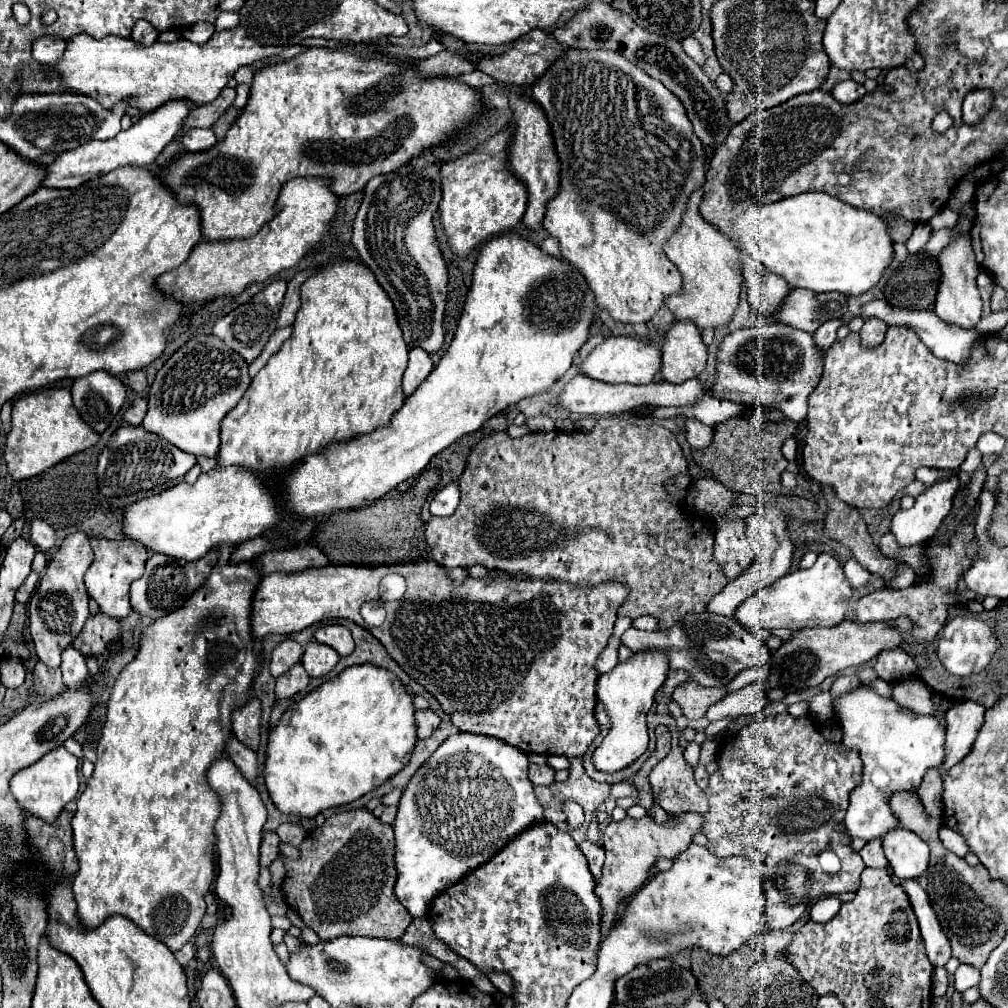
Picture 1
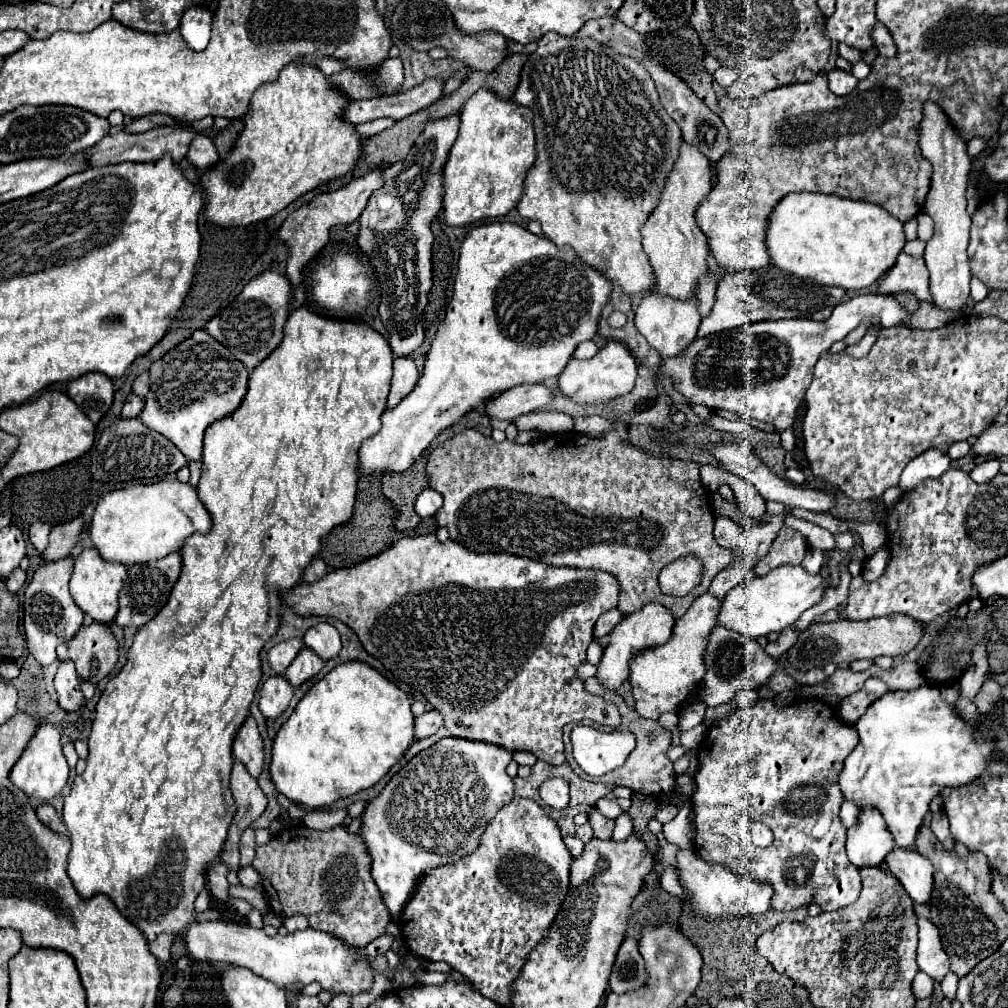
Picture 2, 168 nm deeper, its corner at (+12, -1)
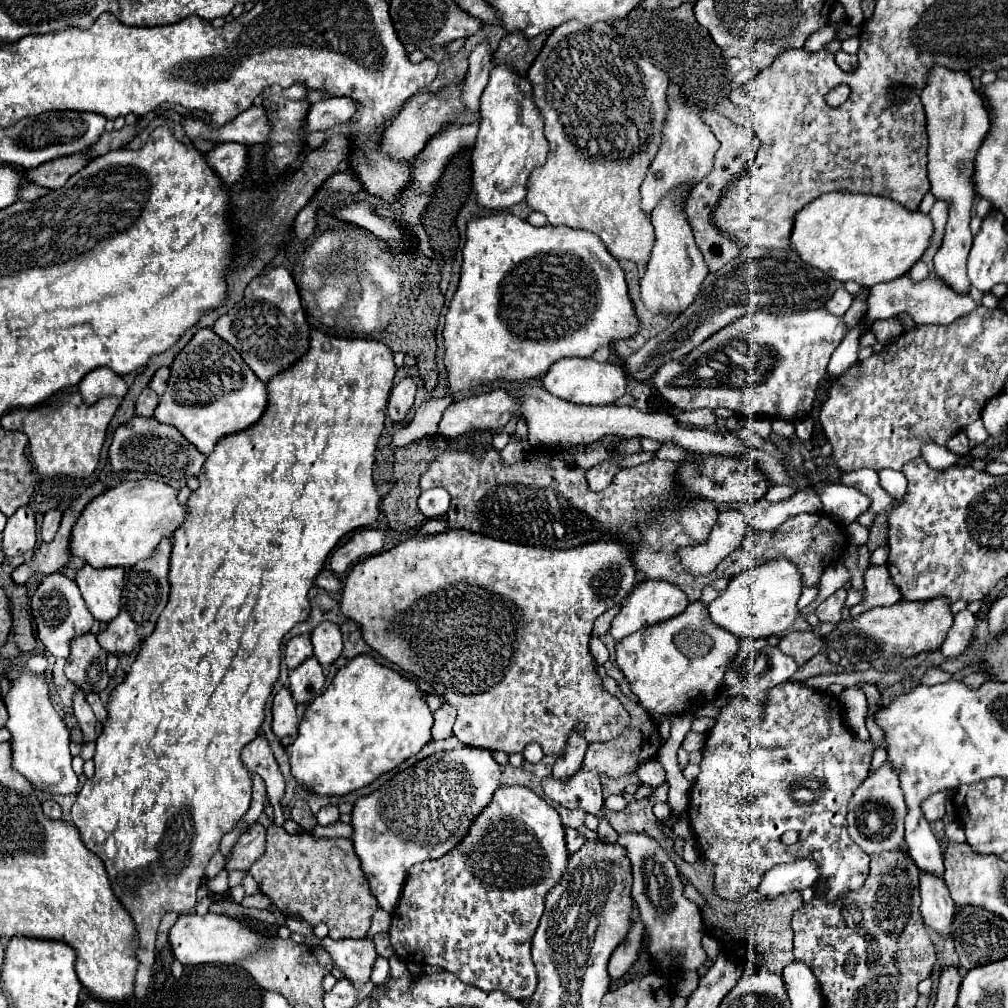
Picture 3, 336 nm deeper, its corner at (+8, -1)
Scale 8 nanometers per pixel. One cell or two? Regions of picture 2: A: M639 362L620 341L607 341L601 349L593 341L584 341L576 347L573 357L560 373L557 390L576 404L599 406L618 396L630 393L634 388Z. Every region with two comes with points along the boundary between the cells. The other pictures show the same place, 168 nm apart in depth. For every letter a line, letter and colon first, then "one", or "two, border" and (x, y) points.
A: two, border (599, 350), (589, 358), (572, 357)

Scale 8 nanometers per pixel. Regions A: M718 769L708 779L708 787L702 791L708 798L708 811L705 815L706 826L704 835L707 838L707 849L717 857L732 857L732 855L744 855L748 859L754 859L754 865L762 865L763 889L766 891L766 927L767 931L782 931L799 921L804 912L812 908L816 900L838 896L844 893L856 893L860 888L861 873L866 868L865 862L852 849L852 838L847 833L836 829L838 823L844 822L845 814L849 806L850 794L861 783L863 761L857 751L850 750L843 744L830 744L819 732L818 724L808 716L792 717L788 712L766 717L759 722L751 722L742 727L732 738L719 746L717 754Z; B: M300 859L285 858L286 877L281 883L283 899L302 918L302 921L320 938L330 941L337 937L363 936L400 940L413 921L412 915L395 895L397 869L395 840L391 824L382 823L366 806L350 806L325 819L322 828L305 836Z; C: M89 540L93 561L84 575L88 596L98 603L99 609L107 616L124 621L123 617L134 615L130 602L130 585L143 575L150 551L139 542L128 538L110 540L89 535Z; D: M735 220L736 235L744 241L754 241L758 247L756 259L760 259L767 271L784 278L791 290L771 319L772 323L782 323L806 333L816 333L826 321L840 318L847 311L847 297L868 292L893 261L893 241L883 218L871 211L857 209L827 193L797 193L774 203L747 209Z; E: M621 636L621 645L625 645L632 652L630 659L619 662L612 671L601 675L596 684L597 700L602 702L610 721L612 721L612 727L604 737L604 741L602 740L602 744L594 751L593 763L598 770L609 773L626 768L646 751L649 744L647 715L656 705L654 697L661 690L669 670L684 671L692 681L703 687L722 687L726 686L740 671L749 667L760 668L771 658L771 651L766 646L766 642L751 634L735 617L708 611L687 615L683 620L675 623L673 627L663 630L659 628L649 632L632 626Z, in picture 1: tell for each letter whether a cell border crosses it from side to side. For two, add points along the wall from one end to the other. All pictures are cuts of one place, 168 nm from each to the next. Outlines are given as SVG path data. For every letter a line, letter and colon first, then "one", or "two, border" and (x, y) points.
A: one
B: one
C: one
D: two, border (791, 290), (799, 287), (808, 288), (816, 292), (837, 291), (847, 296)
E: two, border (632, 654), (655, 649), (666, 658), (669, 669)

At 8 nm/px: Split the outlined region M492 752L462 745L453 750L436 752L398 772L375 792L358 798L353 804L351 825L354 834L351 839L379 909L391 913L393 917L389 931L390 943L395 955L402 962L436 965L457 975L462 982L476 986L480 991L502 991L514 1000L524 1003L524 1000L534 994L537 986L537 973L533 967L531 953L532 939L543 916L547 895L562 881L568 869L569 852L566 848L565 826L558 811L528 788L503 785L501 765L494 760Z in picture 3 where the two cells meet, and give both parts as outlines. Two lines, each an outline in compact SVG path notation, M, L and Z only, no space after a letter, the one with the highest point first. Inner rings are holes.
M465 745L453 750L436 752L398 772L375 792L358 798L353 804L351 825L354 834L351 839L379 909L388 913L394 911L412 866L425 860L442 858L455 850L456 846L463 842L464 837L467 837L479 814L491 805L496 790L503 785L501 765L494 760L492 752Z
M500 786L491 805L479 814L467 837L442 858L419 862L408 871L402 895L391 912L390 943L402 962L436 965L480 991L502 991L524 1003L537 986L531 944L543 916L547 895L568 869L565 826L558 811L520 786Z

